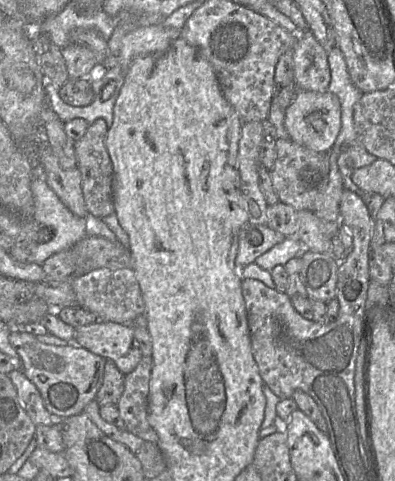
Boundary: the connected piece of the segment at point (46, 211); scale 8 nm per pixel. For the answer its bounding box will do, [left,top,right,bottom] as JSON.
[25,175,86,265]

